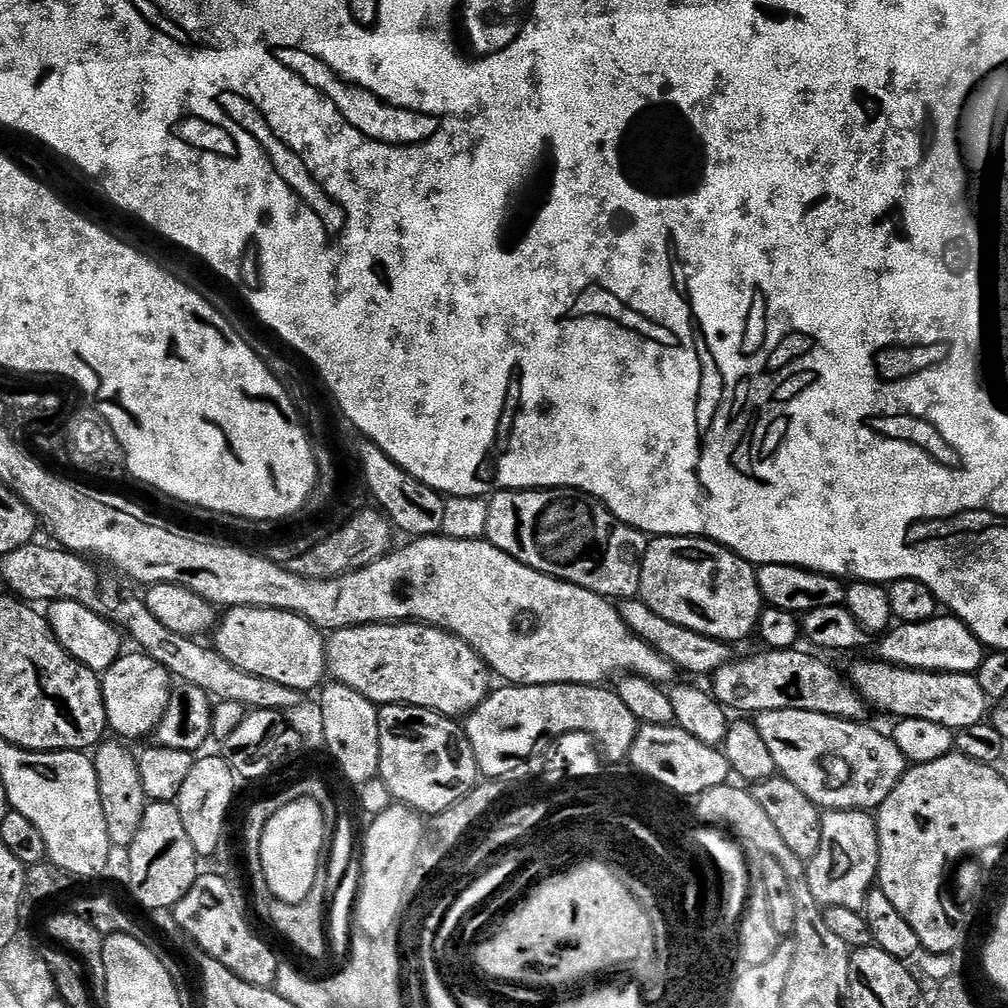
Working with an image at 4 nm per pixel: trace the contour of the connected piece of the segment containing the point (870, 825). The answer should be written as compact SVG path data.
M828 810L820 817L822 842L818 854L807 861L810 890L824 908L845 908L863 913L868 893L880 871L880 839L876 818L871 811L838 812Z

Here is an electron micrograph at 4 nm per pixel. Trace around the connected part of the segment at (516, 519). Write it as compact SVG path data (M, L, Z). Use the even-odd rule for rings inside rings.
M546 488L543 490L497 490L491 493L488 500L490 518L486 518L486 539L498 550L510 554L518 562L530 566L547 576L553 576L556 580L565 580L574 586L582 586L586 590L596 592L599 596L606 596L613 601L630 600L640 595L640 567L644 561L644 555L650 543L649 537L639 528L632 528L626 522L619 520L615 514L599 500L593 500L584 492L578 492L570 488Z

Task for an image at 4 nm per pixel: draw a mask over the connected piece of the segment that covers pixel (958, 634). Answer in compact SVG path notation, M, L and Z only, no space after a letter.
M940 614L926 622L895 625L881 637L879 657L904 668L932 672L977 673L986 655L985 645L958 618Z

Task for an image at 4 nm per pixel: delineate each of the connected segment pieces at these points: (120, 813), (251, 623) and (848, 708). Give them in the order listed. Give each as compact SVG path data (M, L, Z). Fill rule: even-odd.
M108 738L94 752L98 794L102 794L102 814L106 814L106 834L110 834L112 845L124 848L134 842L138 826L142 826L142 814L146 814L146 806L150 802L146 790L142 790L142 774L138 774L137 753L132 753L127 746L129 747L127 743L119 739Z
M228 608L225 613L216 628L214 647L226 662L234 662L234 666L246 670L246 674L282 682L282 686L290 686L305 694L325 683L328 645L325 633L315 624L293 612L273 608Z
M774 648L763 650L757 656L744 656L733 658L726 666L722 666L711 677L710 688L717 700L725 709L736 714L759 714L773 712L774 710L806 710L827 716L837 716L840 720L854 720L857 722L865 719L864 715L870 712L869 705L865 704L851 679L839 676L824 660L819 660L811 651L800 652L796 648Z

